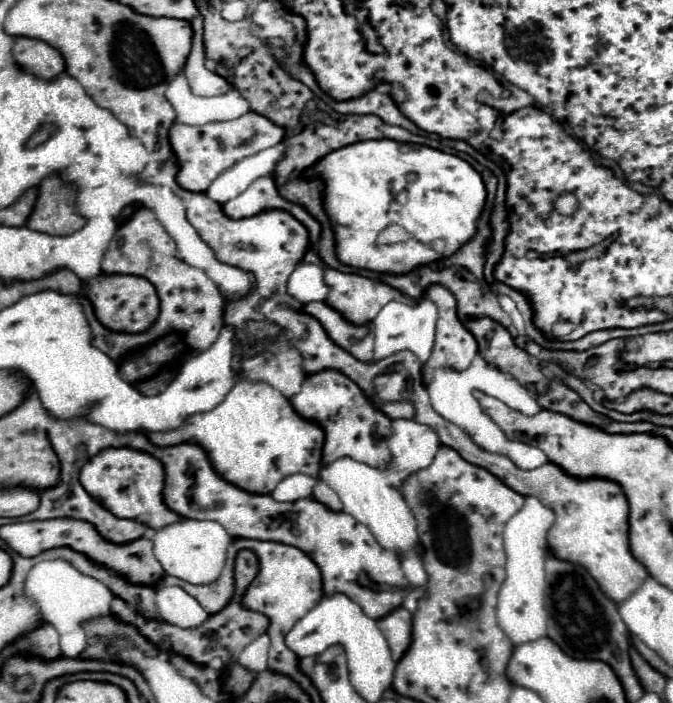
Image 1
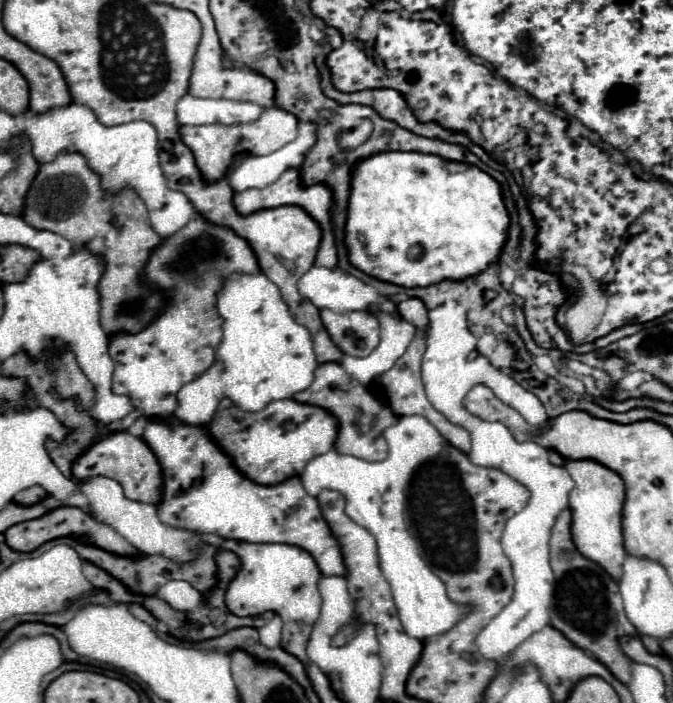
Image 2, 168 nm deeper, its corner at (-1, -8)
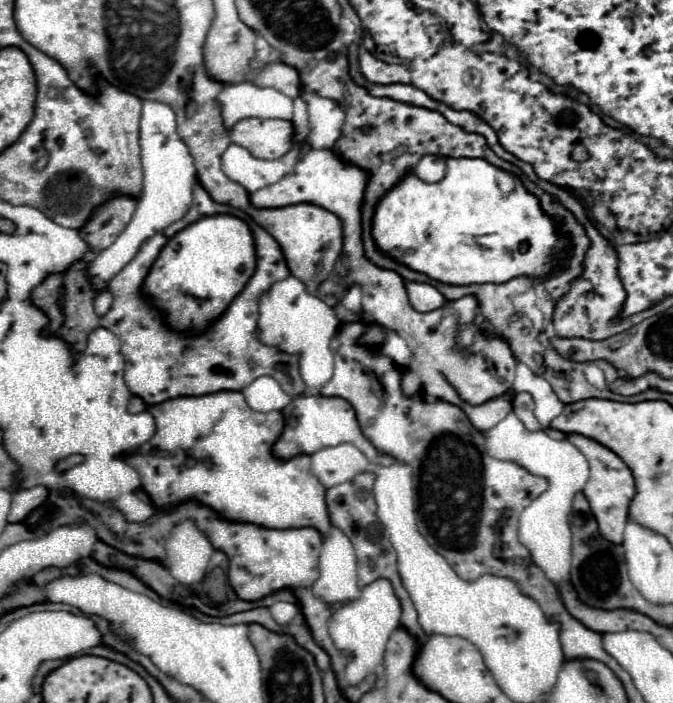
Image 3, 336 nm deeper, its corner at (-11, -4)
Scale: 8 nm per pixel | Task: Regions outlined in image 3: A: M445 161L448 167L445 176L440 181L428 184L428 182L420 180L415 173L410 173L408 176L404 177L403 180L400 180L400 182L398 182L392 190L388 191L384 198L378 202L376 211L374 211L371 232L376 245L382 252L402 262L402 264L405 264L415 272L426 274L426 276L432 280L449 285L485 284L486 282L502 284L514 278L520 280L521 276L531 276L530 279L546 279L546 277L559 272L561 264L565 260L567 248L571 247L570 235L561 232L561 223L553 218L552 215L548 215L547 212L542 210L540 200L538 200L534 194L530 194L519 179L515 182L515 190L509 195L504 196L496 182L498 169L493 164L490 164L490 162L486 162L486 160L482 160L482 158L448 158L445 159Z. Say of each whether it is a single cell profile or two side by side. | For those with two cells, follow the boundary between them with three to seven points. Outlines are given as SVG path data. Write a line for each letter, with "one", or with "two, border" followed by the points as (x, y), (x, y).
A: one

